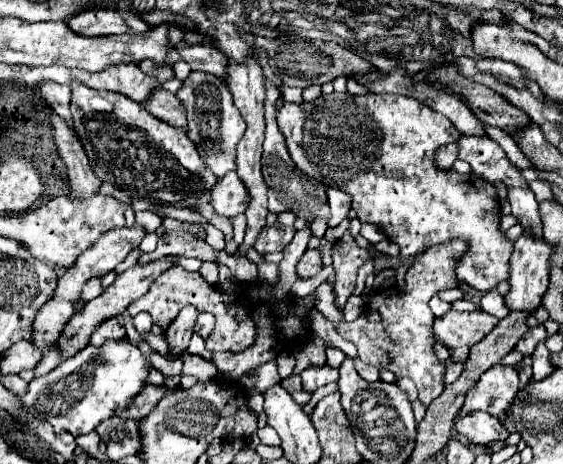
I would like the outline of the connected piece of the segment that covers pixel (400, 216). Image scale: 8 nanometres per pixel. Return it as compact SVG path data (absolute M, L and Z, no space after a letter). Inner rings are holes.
M331 93L309 103L285 103L277 111L277 123L279 131L287 139L287 149L295 165L315 181L321 181L325 187L337 187L355 197L355 205L351 205L351 209L357 213L357 219L361 219L361 223L379 225L383 235L391 243L399 245L403 259L415 257L433 245L463 239L467 243L467 251L457 259L459 281L487 293L495 289L499 281L509 279L511 241L507 241L505 233L499 229L501 209L495 185L479 179L477 175L473 179L435 165L435 151L441 145L453 143L461 137L445 115L435 113L421 101L395 93L367 93L363 97L351 93Z

